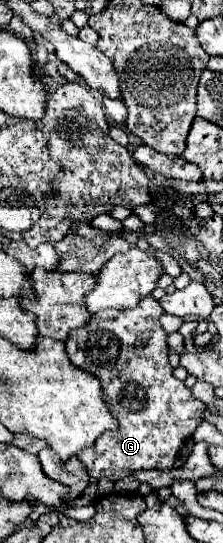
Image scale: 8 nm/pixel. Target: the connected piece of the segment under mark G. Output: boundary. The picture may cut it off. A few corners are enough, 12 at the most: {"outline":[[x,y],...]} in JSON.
{"outline":[[163,310],[71,330],[119,428],[77,458],[95,480],[173,470],[203,402],[173,376]]}

